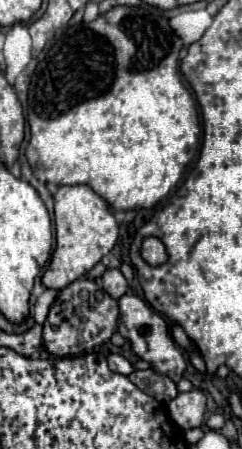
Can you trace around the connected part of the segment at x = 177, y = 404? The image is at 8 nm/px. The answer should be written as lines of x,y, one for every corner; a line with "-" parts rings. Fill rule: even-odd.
192,389
188,393
178,393
178,397
168,403
168,411
172,421
180,429
188,431
202,425
207,411
206,402
206,395
202,390

